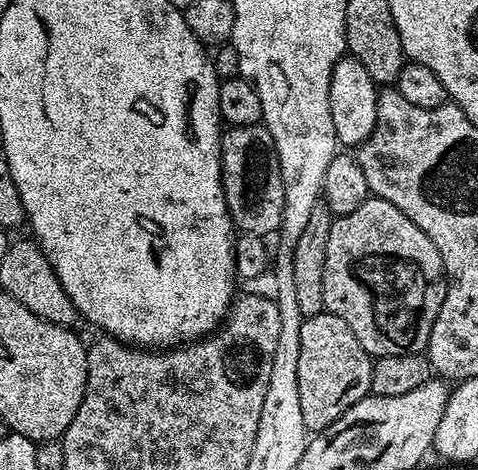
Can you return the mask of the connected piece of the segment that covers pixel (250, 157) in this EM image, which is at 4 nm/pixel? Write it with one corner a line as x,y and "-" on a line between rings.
264,123
224,129
221,138
221,185
234,229
262,238
268,237
268,232
276,233
280,229
283,218
283,174
279,170
279,154
275,150
275,142

